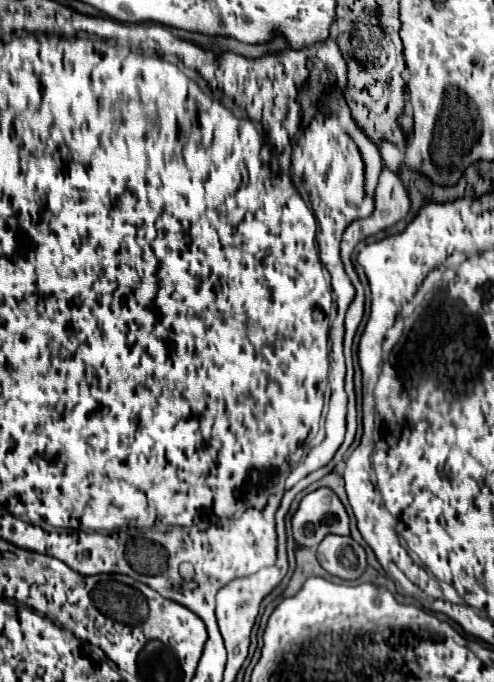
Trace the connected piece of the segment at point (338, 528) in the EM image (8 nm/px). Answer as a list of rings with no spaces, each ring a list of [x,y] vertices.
[[[322,487],[302,499],[292,517],[292,531],[298,545],[316,549],[328,533],[350,535],[350,517],[340,497],[332,489]]]

